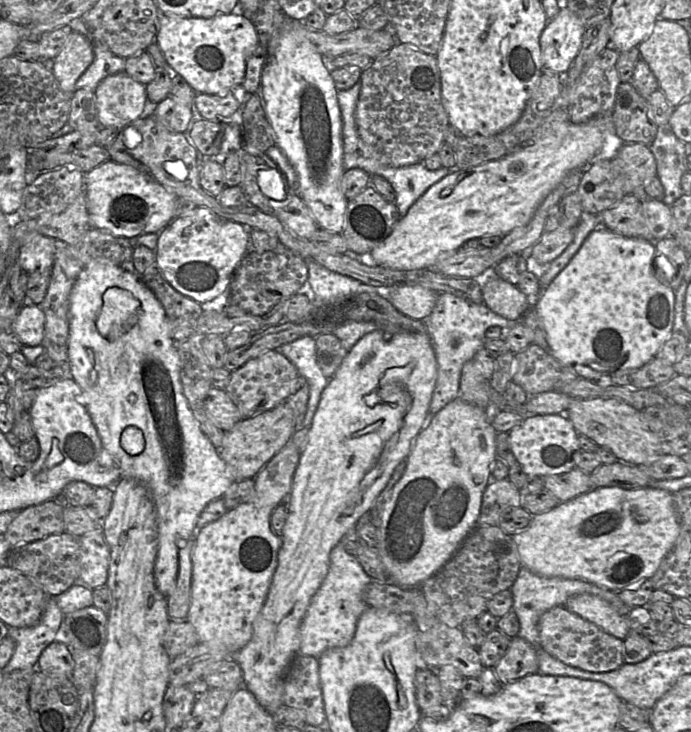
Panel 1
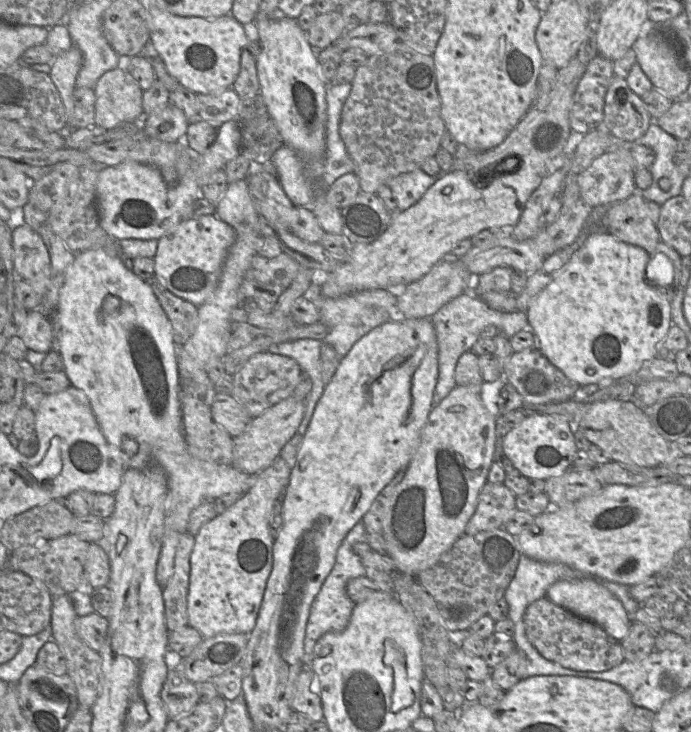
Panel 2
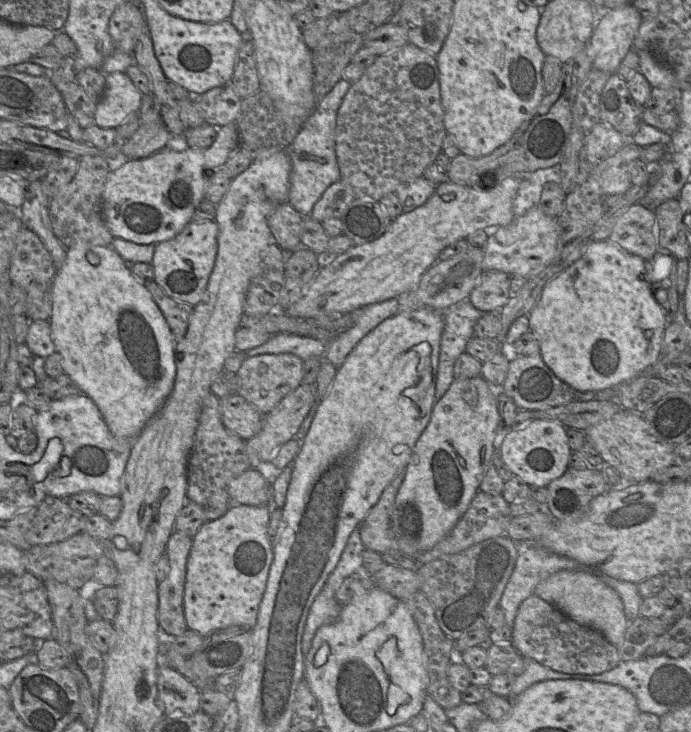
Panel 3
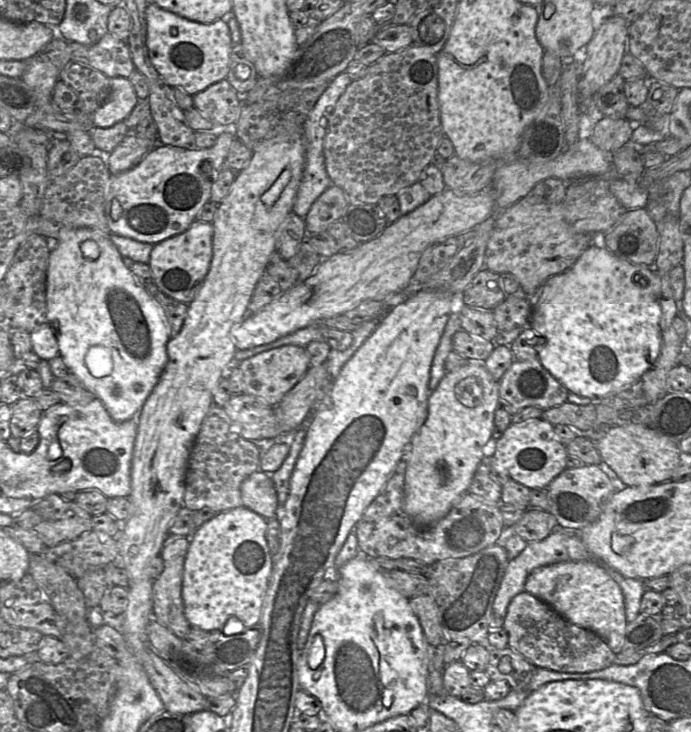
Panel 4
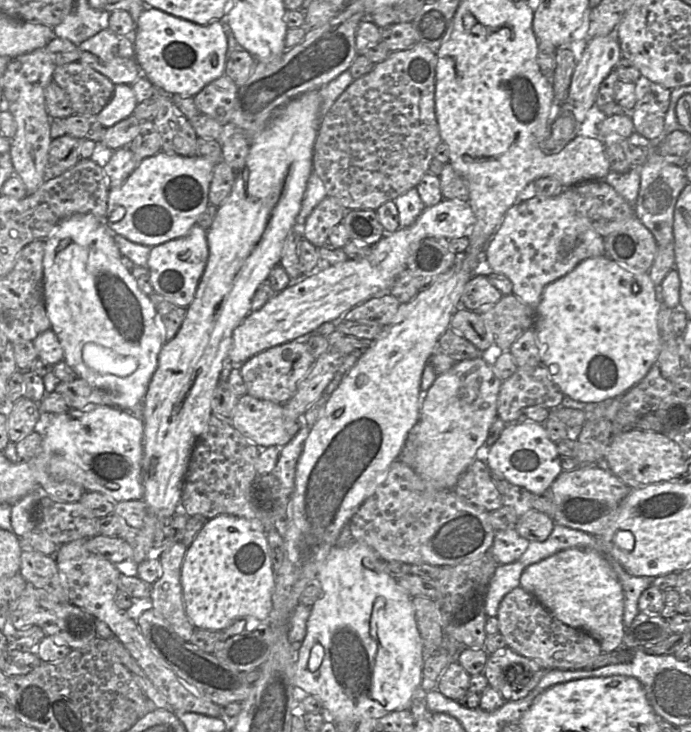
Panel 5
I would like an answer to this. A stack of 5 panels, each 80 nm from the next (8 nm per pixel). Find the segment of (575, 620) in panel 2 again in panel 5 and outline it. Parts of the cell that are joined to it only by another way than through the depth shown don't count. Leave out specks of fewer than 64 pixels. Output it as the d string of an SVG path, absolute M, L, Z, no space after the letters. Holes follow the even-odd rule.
M521 586L503 597L496 618L507 646L545 669L582 670L603 653L592 635L555 618L534 595Z

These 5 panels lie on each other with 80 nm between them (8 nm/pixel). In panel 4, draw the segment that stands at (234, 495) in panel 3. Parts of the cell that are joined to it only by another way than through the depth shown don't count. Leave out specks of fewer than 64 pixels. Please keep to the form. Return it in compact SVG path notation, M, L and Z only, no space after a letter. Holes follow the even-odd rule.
M262 471L253 472L240 486L243 507L266 520L279 515L279 504L271 476Z

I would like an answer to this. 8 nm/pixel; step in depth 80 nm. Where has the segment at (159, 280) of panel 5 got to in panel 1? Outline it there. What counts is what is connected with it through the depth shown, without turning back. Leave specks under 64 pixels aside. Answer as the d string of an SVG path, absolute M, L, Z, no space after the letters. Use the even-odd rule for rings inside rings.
M198 206L188 214L174 218L159 232L155 263L164 278L178 292L200 304L210 302L226 294L234 271L249 252L251 230L241 223L220 218L205 206Z

